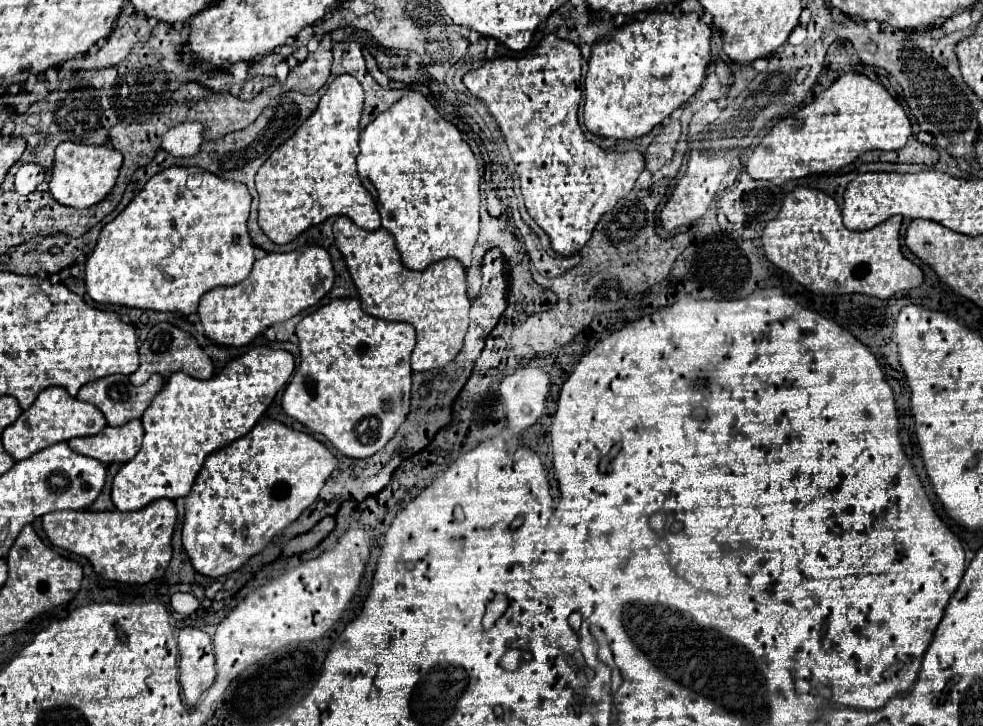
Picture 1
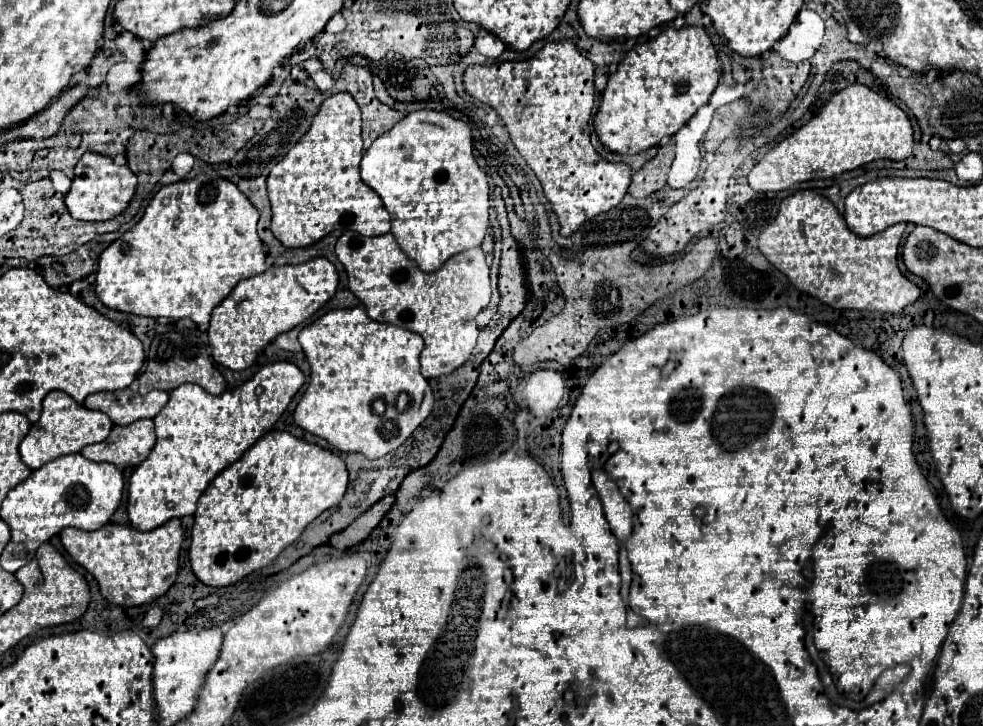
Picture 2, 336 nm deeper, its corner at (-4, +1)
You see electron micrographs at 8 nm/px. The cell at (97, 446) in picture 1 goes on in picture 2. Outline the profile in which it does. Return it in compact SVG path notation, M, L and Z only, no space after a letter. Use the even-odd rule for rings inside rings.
M136 420L132 426L116 426L112 434L98 444L90 444L82 450L88 460L94 462L112 462L118 468L128 464L138 466L146 460L148 452L156 442L154 422L152 420Z

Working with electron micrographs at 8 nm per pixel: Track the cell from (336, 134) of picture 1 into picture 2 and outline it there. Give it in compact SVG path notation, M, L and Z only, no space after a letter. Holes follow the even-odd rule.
M348 92L332 94L322 102L310 130L268 176L272 234L286 248L304 248L332 230L354 230L362 236L390 232L390 216L380 196L360 178L360 160L360 108Z

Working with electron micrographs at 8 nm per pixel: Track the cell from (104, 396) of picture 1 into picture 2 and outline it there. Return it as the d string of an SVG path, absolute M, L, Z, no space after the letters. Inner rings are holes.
M130 388L114 390L114 392L96 392L84 400L84 406L90 410L106 412L114 424L126 426L140 418L154 418L168 402L168 392L152 390L142 396L132 392Z

